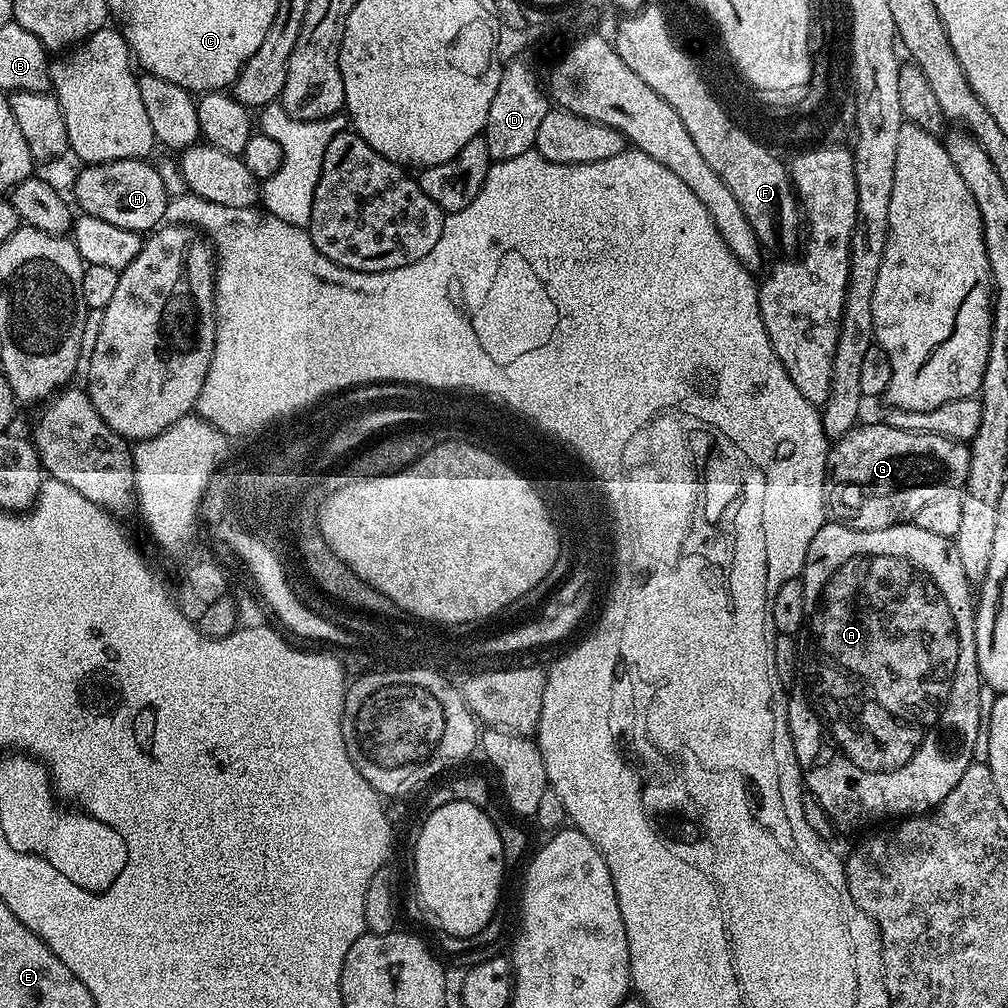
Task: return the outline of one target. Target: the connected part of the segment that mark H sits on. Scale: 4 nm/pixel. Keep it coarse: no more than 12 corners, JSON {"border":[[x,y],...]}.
{"border":[[147,159],[81,167],[86,216],[141,234],[165,223],[170,195]]}

